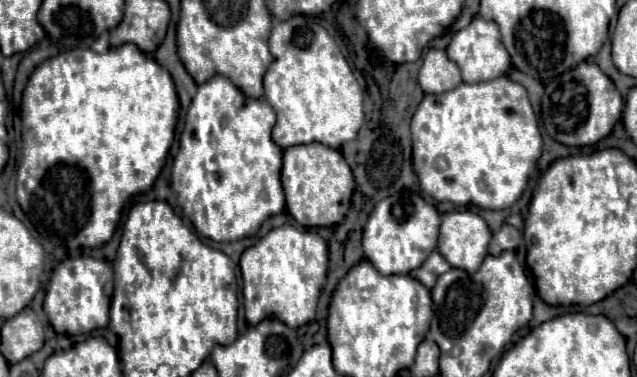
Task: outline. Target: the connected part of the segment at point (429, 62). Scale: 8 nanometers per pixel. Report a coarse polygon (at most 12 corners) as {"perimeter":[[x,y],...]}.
{"perimeter":[[429,49],[419,69],[425,93],[461,85],[461,73],[443,49]]}

